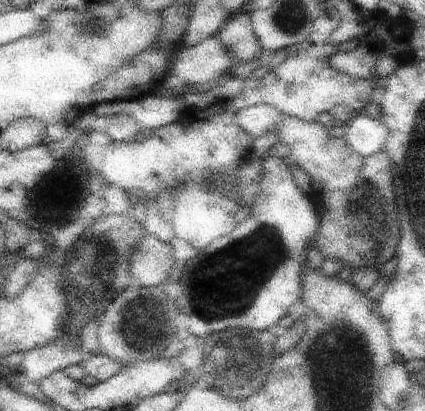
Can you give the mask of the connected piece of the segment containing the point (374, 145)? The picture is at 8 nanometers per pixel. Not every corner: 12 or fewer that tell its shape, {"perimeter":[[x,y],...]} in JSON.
{"perimeter":[[359,112],[343,138],[367,158],[385,148],[389,132],[383,122]]}

